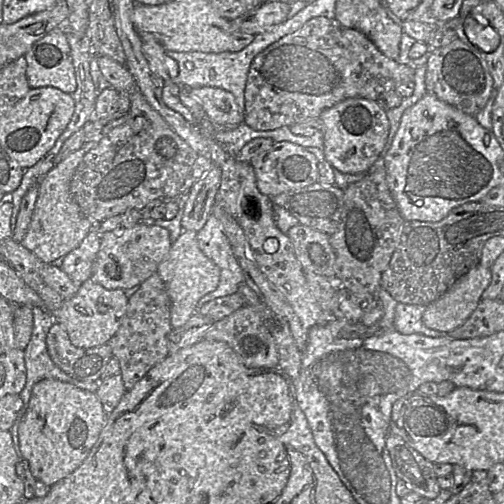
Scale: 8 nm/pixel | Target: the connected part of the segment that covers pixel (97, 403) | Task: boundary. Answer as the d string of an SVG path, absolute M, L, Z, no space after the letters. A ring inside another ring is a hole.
M43 379L33 388L27 410L18 428L20 460L27 462L31 474L52 487L73 473L86 459L107 422L108 414L96 393L56 379Z

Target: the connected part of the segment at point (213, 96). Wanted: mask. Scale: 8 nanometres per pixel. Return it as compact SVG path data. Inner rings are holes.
M215 87L184 89L188 89L191 97L200 103L206 116L215 124L243 123L244 110L231 92Z

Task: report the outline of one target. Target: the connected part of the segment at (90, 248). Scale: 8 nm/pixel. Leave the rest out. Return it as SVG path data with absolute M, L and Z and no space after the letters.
M92 229L77 248L52 264L60 266L76 283L82 284L91 277L99 249L100 234Z

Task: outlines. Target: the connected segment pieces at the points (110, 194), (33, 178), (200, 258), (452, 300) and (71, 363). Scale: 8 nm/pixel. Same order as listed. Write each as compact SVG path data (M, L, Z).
M135 91L130 94L131 106L127 113L127 120L124 124L111 130L94 148L85 153L81 163L75 170L71 179L70 191L78 204L81 211L94 223L99 223L107 218L124 213L129 209L144 209L150 202L161 198L174 198L184 193L184 182L191 174L192 166L199 156L190 145L185 142L164 120L164 118L151 107L146 98L139 92Z
M47 153L35 165L25 169L19 187L12 193L5 195L4 201L8 201L13 204L13 211L11 215L12 228L14 228L16 224L22 198L30 188L36 184L39 184L39 181L42 179L42 177L45 176L55 166L55 157L56 155L50 155Z
M183 230L172 243L167 257L159 264L157 273L165 283L171 300L171 326L173 329L183 326L198 311L197 303L206 294L214 291L220 280L220 269L201 251L197 232Z
M481 265L473 267L444 295L426 307L424 324L444 333L460 327L477 308L491 277L491 268Z
M58 322L50 328L46 344L54 364L80 381L100 380L105 366L113 357L108 343L89 349L74 346L65 328Z

